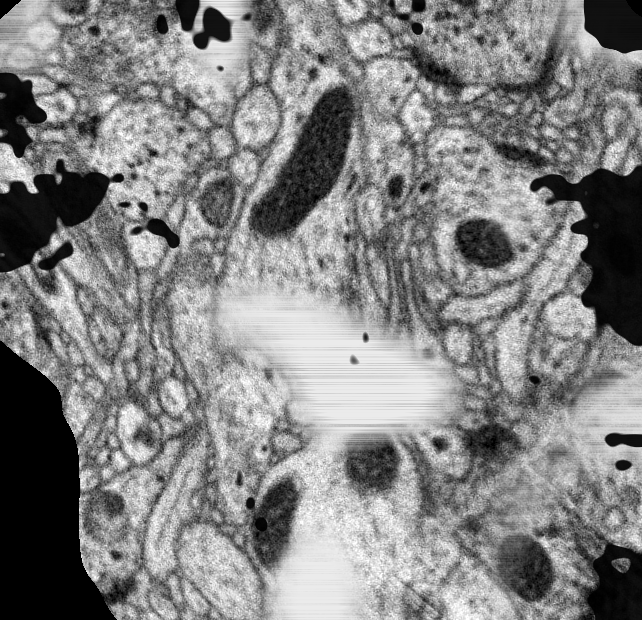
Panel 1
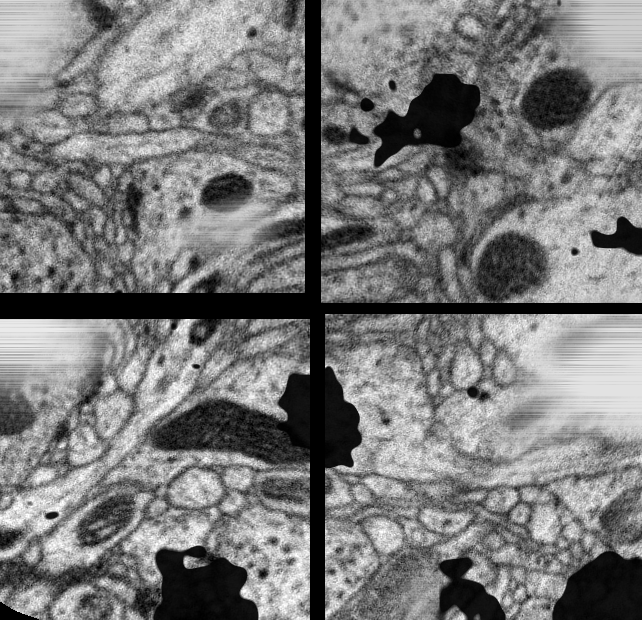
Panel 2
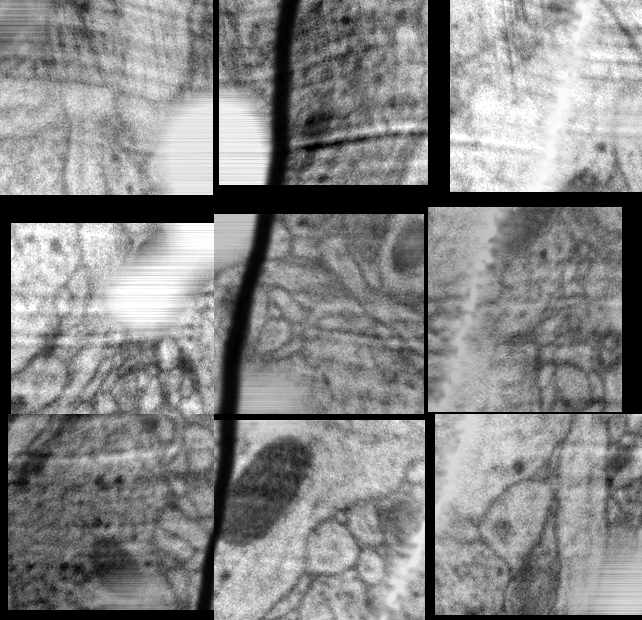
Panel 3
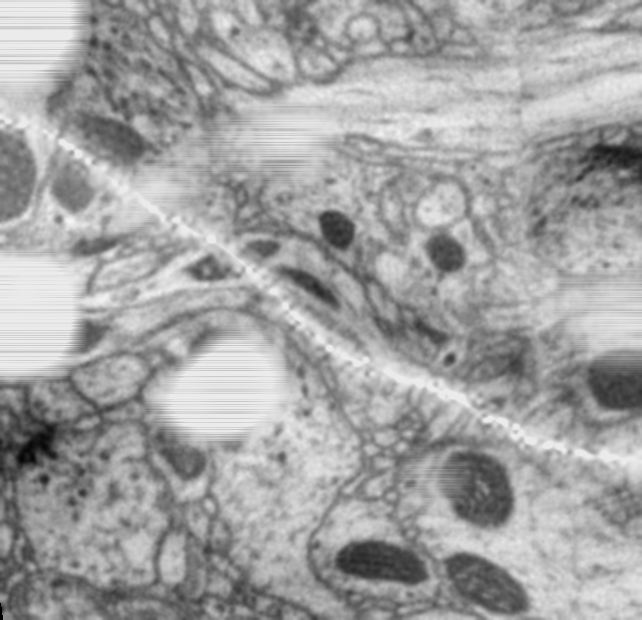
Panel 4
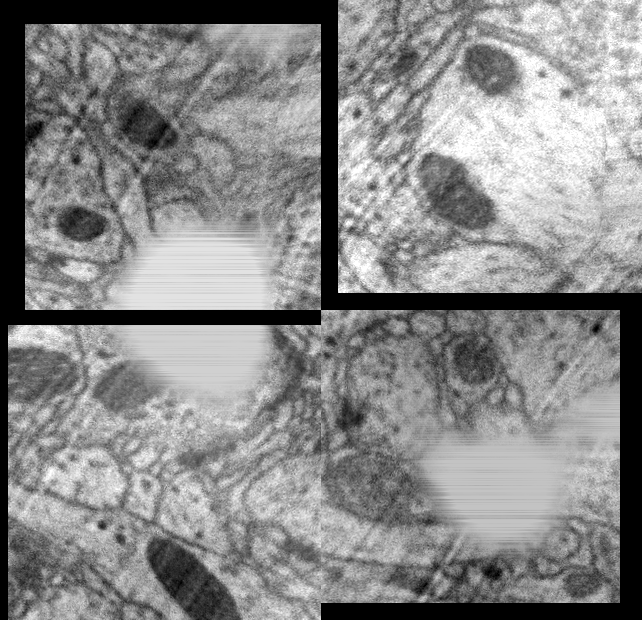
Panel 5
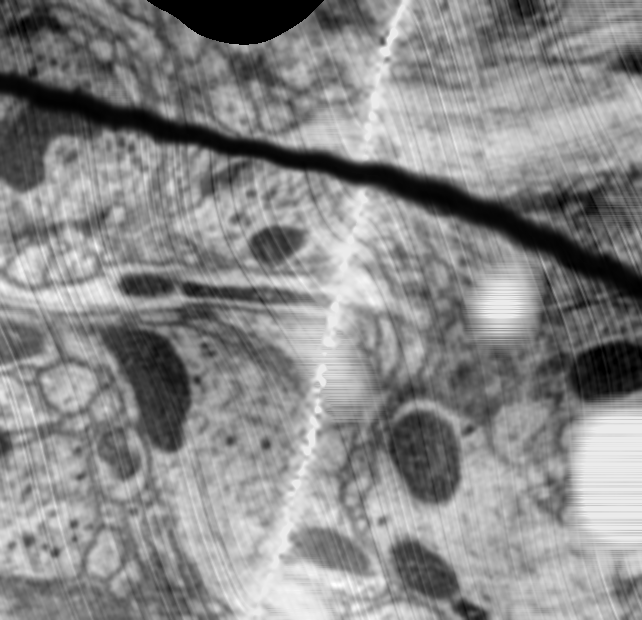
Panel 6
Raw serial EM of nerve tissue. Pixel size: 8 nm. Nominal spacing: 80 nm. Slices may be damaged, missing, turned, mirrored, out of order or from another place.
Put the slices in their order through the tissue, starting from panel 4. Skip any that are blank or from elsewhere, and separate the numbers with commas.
4, 6, 2, 1, 5, 3

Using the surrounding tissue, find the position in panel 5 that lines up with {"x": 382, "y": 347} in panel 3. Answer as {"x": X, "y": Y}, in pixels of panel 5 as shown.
{"x": 381, "y": 40}

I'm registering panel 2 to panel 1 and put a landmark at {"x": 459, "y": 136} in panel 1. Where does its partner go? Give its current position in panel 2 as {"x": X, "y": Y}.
{"x": 139, "y": 269}

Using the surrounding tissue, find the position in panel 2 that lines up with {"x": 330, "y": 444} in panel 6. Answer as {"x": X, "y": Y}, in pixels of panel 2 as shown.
{"x": 459, "y": 361}

